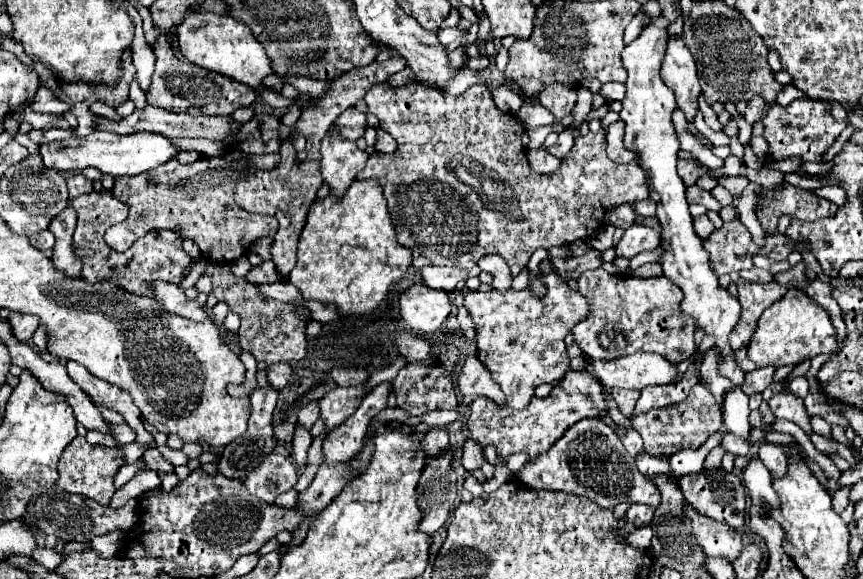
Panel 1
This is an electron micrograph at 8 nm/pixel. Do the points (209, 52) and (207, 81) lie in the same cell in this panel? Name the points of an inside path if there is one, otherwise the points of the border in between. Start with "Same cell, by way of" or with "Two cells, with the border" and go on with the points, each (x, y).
Two cells, with the border (175, 46), (178, 54), (188, 62), (206, 68), (210, 72), (223, 74), (232, 80), (246, 84), (247, 87), (258, 90)

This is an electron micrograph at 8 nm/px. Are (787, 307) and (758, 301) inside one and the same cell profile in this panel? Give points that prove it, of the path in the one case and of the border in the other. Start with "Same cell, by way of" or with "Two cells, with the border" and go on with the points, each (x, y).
Two cells, with the border (747, 348), (754, 332), (757, 330), (760, 316), (772, 304), (781, 300), (786, 295), (786, 292), (788, 292), (789, 287)

